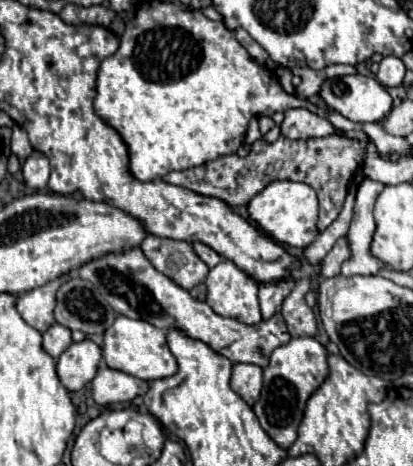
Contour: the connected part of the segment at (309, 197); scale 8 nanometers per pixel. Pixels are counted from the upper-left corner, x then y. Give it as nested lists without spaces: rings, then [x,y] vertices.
[[[272,182],[260,194],[256,194],[248,204],[250,220],[258,224],[270,238],[278,244],[288,244],[294,248],[308,246],[316,236],[316,218],[318,218],[318,200],[316,192],[302,182]]]

